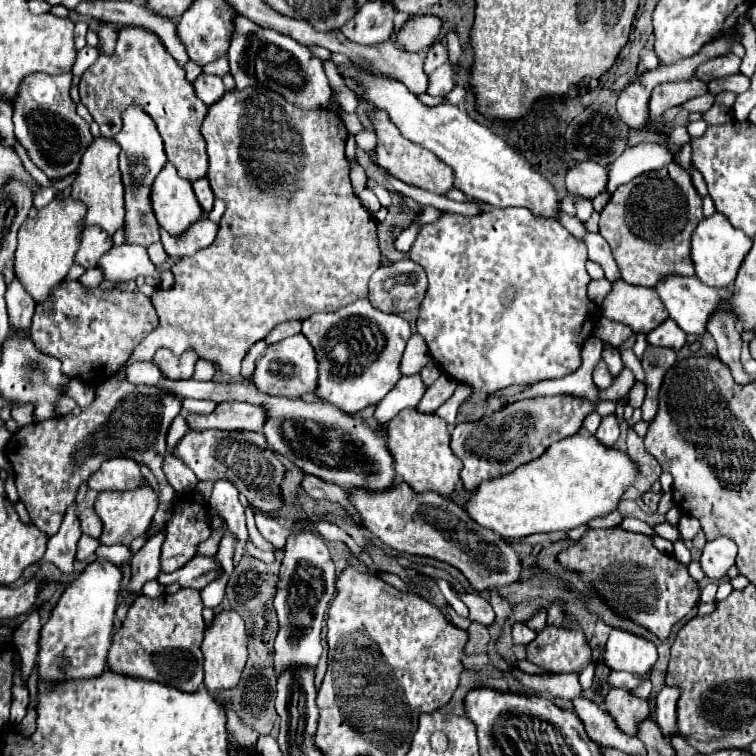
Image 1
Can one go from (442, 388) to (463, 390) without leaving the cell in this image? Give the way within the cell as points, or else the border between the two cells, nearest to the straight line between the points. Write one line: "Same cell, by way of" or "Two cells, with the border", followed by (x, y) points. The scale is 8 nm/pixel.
Two cells, with the border (434, 414), (453, 395), (457, 390), (458, 384)

